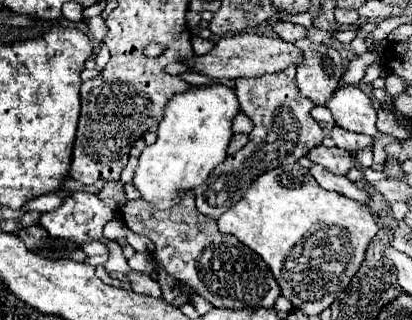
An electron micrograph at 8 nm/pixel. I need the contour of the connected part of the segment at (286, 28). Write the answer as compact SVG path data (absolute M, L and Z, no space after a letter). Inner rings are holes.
M277 22L277 24L273 24L269 28L269 32L273 36L285 40L285 42L297 42L297 40L307 36L307 30L303 26L299 26L299 24L293 24L293 22Z

